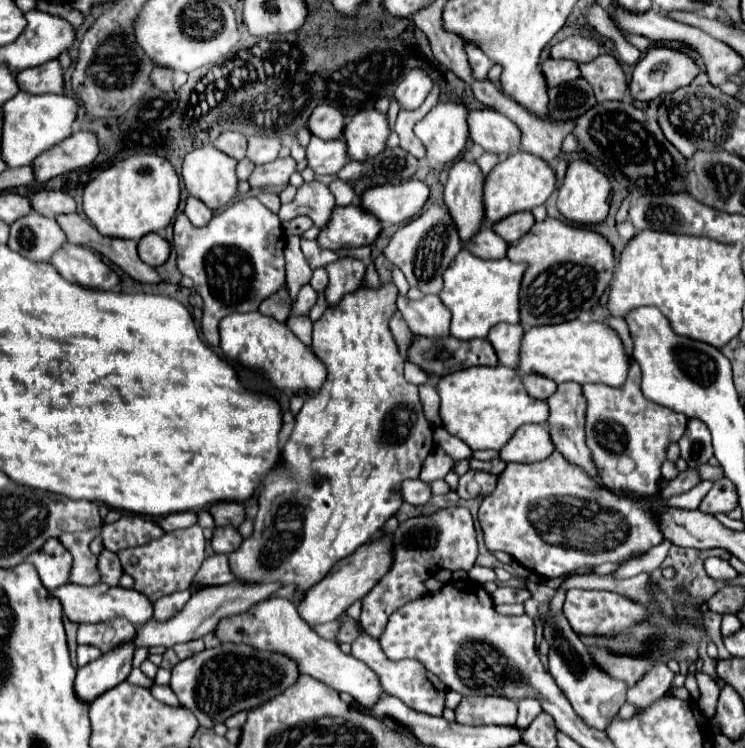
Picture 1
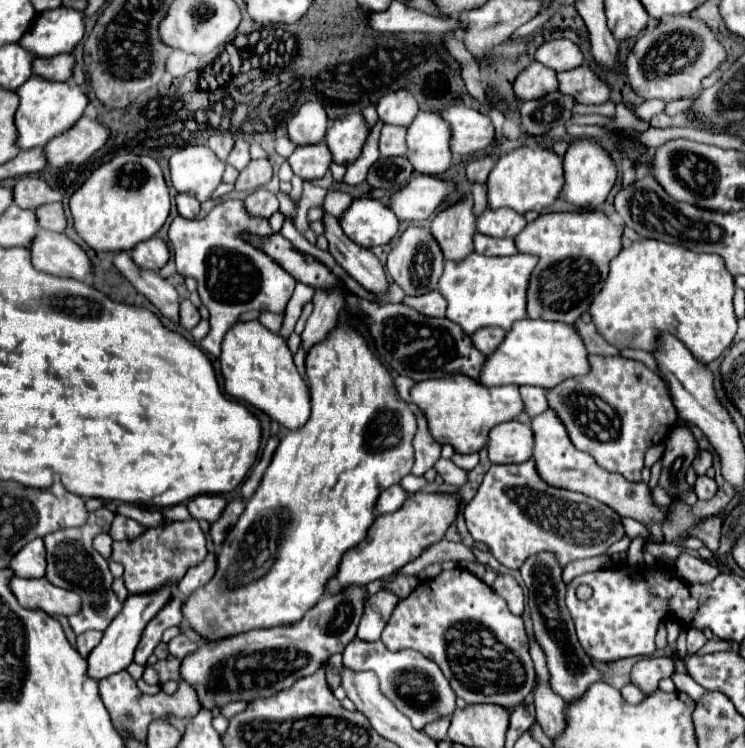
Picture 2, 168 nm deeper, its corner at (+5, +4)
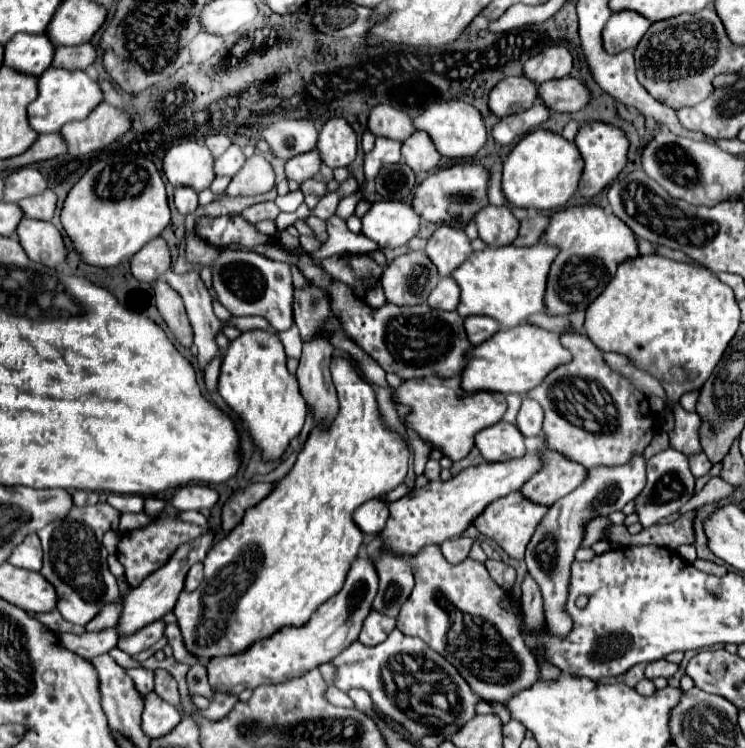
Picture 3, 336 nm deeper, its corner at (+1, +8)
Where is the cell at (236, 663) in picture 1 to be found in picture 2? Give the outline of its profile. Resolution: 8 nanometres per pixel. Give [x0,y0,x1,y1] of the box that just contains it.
[181,587,365,709]

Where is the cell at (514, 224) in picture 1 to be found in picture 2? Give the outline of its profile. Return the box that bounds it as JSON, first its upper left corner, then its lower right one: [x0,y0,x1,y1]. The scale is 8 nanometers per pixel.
[477,209,525,237]

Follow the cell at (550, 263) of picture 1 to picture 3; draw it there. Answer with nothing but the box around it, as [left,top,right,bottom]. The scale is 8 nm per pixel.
[543,205,639,315]

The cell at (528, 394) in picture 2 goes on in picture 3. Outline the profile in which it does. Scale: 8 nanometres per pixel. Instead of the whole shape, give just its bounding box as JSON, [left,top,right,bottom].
[515,399,543,437]

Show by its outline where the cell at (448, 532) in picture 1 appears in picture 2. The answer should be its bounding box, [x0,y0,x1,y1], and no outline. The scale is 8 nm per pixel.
[357,591,399,641]

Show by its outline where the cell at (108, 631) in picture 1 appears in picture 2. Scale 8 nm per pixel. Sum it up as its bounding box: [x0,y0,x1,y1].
[43,509,121,635]

